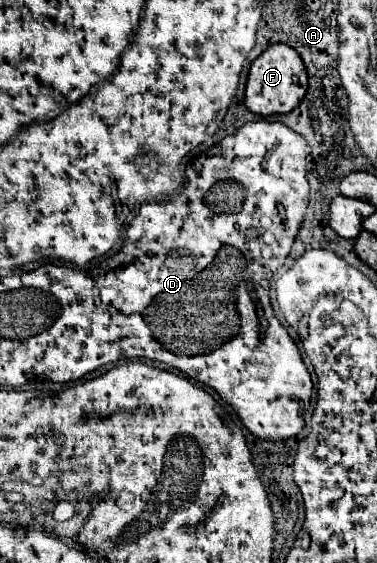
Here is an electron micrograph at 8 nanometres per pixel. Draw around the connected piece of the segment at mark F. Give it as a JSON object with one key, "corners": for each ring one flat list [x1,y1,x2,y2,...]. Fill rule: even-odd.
{"corners":[[273,44,251,64,247,92,245,92,245,104,251,112,261,114,261,116,285,114,299,106,305,92,307,92,307,70,303,66,301,56,287,44],[293,76,299,78,297,84,293,82]]}

